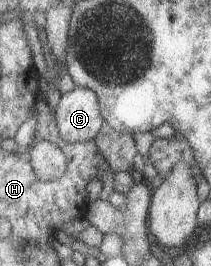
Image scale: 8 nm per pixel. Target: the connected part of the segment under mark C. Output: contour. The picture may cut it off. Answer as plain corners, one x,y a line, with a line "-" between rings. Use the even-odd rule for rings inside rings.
81,86
62,95
54,115
61,137
74,145
93,141
105,123
96,91

